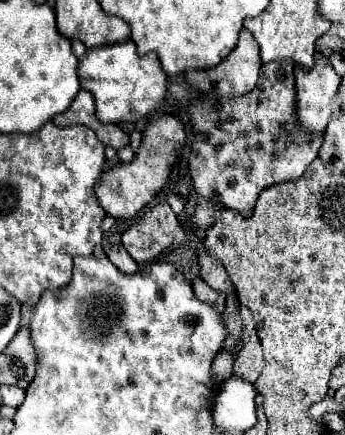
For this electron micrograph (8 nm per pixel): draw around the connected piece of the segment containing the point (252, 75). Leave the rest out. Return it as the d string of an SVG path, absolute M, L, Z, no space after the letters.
M247 30L239 32L239 42L235 46L235 50L217 66L207 68L207 70L193 70L185 74L185 80L205 92L205 94L217 94L217 96L243 96L247 92L251 92L257 84L259 78L259 68L261 68L261 58L257 56L257 46L255 40L251 38L251 34L247 34Z

